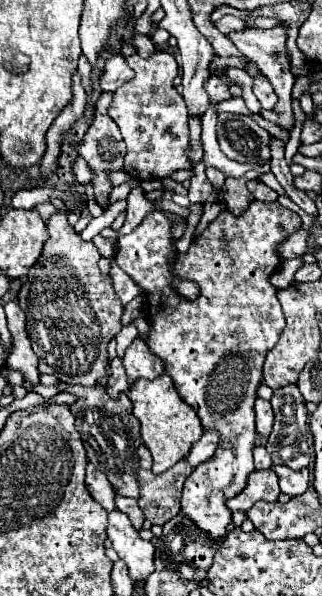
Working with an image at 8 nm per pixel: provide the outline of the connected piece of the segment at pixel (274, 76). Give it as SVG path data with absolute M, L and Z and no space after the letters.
M279 25L273 29L247 29L241 33L231 33L229 39L237 45L237 49L251 59L251 63L255 63L259 67L259 71L271 81L271 85L275 87L275 93L279 97L277 105L273 110L262 109L260 115L268 121L275 121L277 125L285 127L291 131L293 127L293 111L291 111L291 89L295 85L295 75L291 73L291 59L289 59L289 51L287 51L287 27Z

